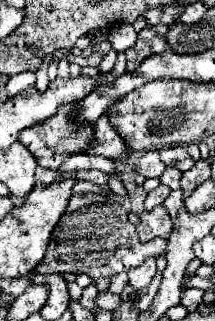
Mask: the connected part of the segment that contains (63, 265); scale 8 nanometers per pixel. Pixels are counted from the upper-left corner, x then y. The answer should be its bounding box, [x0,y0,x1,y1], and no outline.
[33,193,165,279]

